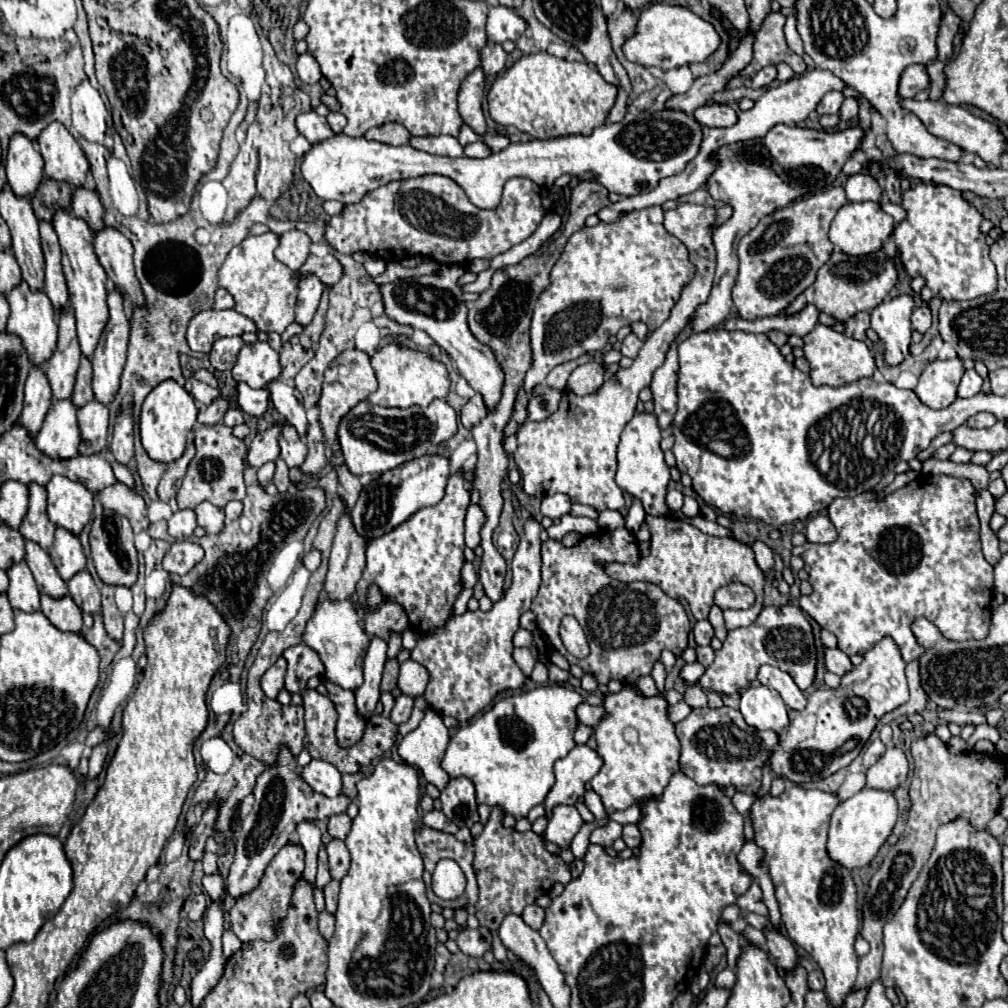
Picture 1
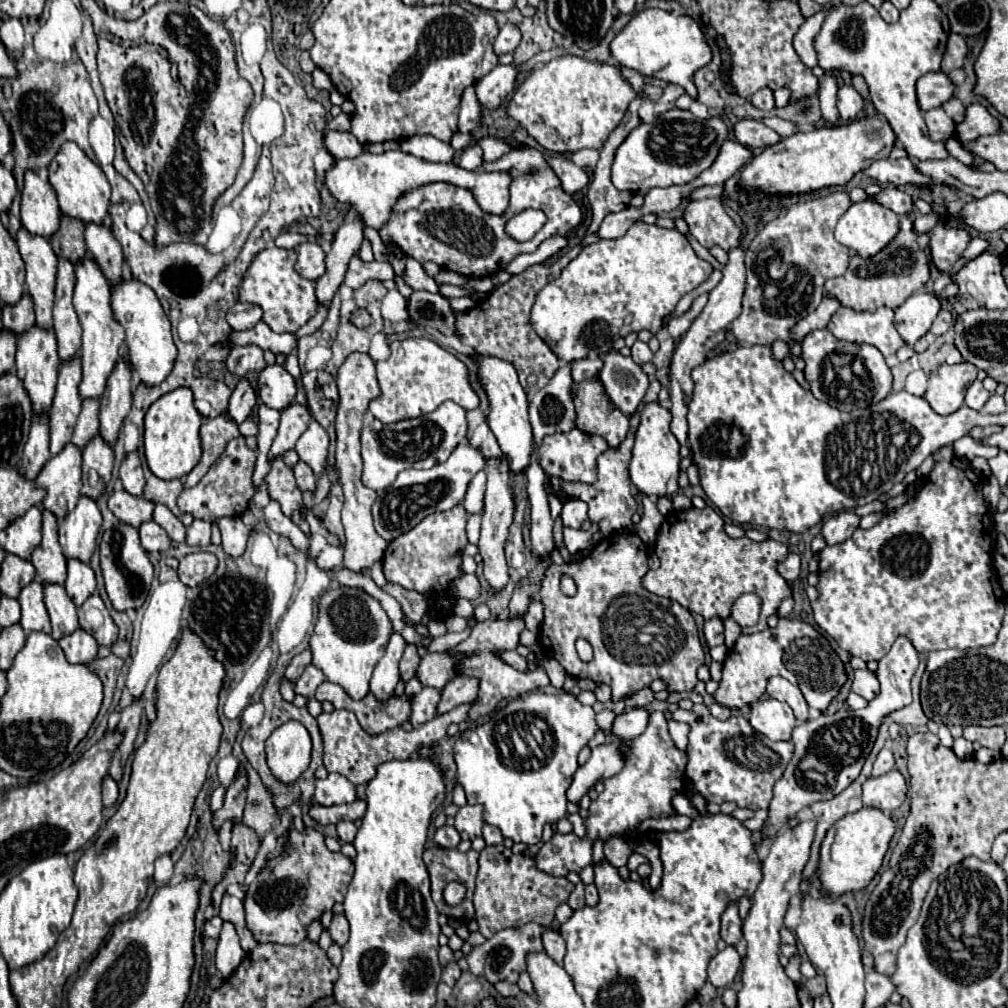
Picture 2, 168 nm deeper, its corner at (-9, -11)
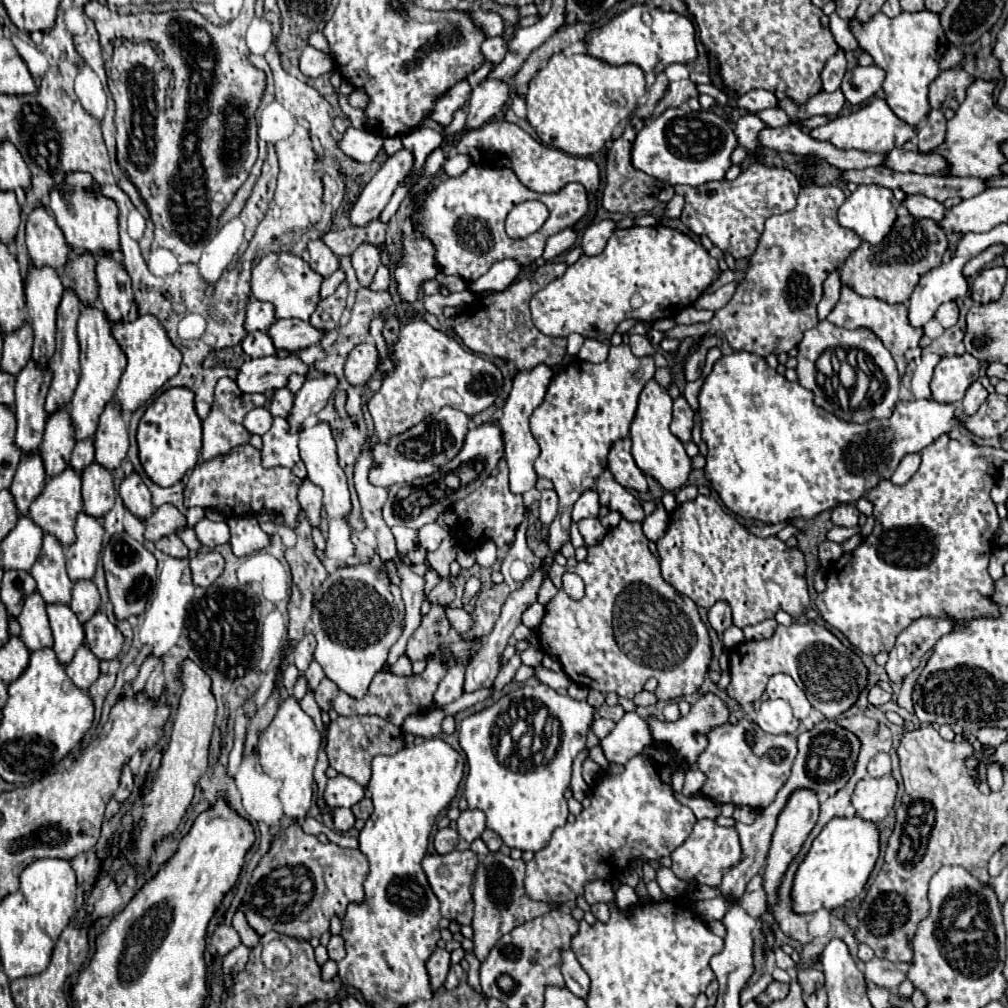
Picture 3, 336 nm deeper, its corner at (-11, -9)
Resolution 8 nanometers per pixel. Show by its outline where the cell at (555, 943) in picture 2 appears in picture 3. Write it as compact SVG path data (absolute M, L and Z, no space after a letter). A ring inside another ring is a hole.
M573 951L571 953L563 953L563 977L565 977L565 985L567 989L581 999L587 999L589 993L589 977L583 971L583 967L579 965L579 961L575 959Z

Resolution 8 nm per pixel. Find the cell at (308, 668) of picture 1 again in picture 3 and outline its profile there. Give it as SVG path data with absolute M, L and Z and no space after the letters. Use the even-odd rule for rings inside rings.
M311 661L309 669L305 671L305 677L309 681L309 689L315 689L321 683L321 679L325 677L325 673L323 673L323 669L321 669L321 665L317 661Z

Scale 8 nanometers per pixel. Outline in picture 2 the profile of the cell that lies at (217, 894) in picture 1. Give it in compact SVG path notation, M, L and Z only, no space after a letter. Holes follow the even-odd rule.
M225 921L223 929L221 929L219 943L217 943L217 957L215 957L217 969L227 979L239 967L243 957L245 957L245 953L239 945L239 937L235 933L235 927L233 927L233 923Z

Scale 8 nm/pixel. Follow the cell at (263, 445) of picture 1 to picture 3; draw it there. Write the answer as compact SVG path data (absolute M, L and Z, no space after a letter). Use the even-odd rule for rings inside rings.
M321 375L317 379L305 379L303 387L295 393L295 405L293 405L291 417L287 419L291 425L291 431L297 431L299 425L309 415L319 413L327 405L333 391L337 389L337 383L339 381L335 375Z

